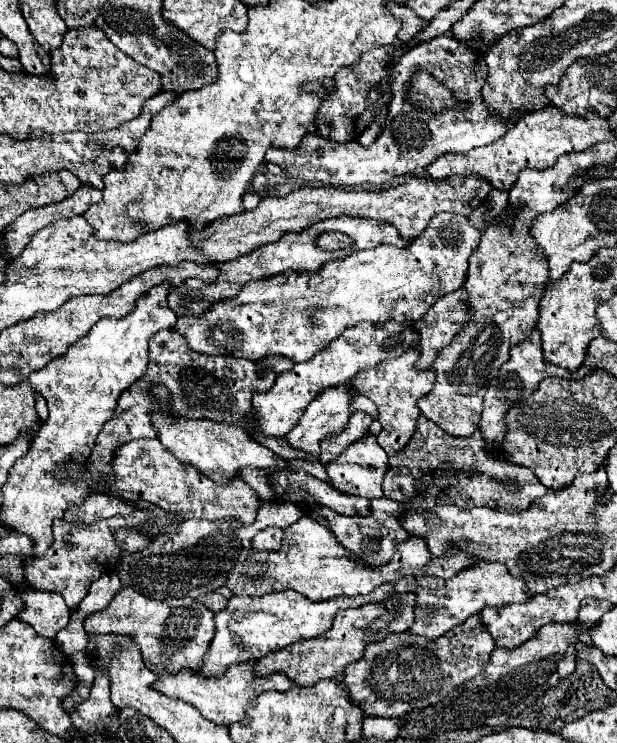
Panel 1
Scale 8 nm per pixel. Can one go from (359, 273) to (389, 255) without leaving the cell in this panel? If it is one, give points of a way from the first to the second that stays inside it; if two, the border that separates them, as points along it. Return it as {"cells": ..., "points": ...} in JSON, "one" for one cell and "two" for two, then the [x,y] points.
{"cells":"one","points":[[374,267]]}

